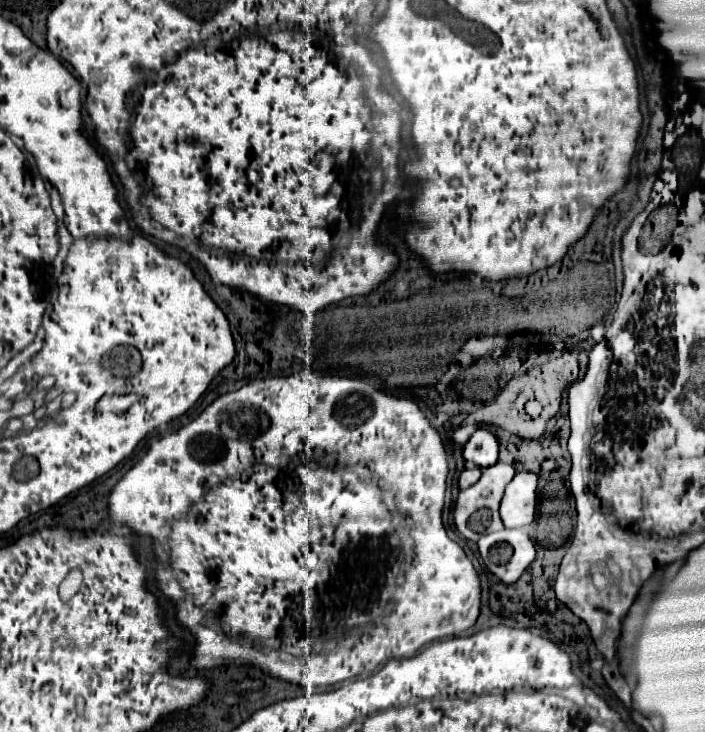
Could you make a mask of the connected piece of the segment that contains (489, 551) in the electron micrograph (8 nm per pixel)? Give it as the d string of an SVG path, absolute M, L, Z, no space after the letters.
M502 530L478 540L486 568L504 584L514 584L536 556L534 542L524 530Z

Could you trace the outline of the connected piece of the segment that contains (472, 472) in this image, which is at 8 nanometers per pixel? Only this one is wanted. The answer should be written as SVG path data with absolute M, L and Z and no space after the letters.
M468 466L462 474L460 474L460 488L464 490L464 488L468 488L468 486L472 486L474 482L478 482L478 478L480 478L480 468L478 466Z

